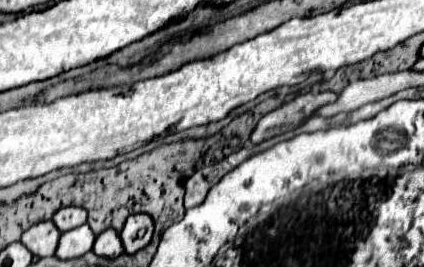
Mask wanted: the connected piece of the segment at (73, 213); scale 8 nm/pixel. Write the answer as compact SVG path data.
M63 207L53 215L53 223L65 233L69 229L75 229L83 225L87 219L87 211L81 207Z

